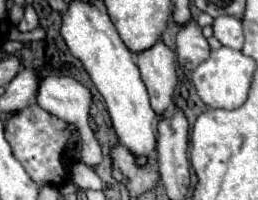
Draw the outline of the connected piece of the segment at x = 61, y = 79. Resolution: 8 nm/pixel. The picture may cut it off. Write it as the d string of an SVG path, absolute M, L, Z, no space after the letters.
M49 75L39 83L37 101L51 115L55 115L55 117L59 117L67 123L73 123L77 127L79 137L81 137L81 147L83 147L81 161L91 165L91 167L97 165L101 161L101 147L97 145L97 139L93 137L93 131L89 127L89 109L91 109L91 103L93 103L91 91L85 85L81 85L79 81L75 81L73 77L69 77L69 75Z

